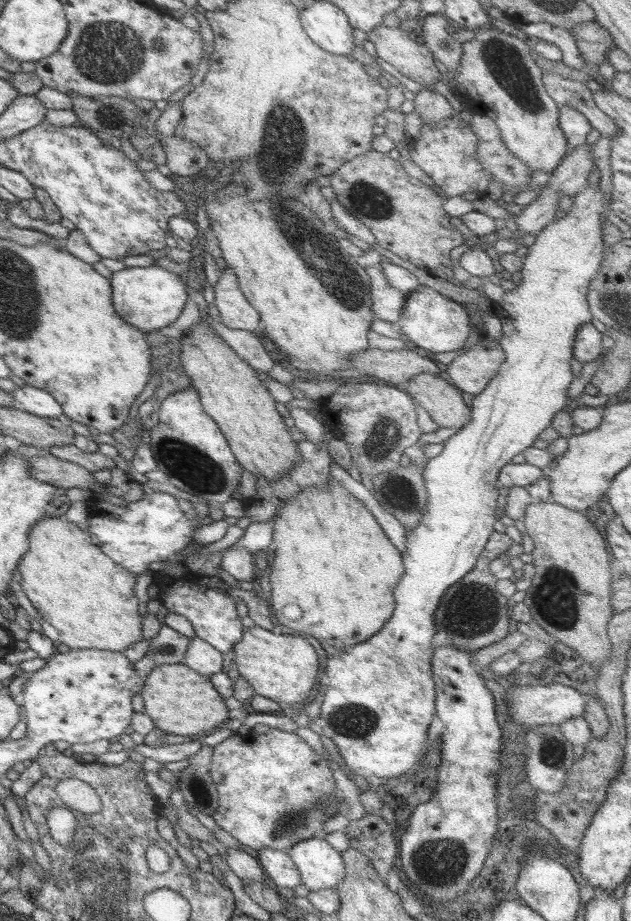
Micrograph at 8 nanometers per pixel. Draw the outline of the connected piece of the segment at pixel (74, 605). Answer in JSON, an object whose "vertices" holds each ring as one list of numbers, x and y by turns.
{"vertices":[[46,516,38,520,27,537,28,549,15,569,21,575,21,590,33,608,58,632,57,642,70,649,95,649,123,652,127,646,142,640,141,620,137,599,133,596,135,577,121,565,115,564,95,546,87,532,68,522,63,516]]}

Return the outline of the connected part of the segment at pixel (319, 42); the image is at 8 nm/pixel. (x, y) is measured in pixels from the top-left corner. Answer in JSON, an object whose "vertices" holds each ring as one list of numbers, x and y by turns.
{"vertices":[[327,2,306,4,299,13,301,28,321,50,334,55,349,56,354,47,352,26,347,17]]}

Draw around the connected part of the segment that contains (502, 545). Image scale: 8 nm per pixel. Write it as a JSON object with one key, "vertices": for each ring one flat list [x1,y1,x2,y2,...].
{"vertices":[[493,531,479,553,473,568,460,578,455,586,445,589,434,610,435,632,431,642,435,649,444,646,475,651,496,643,507,634,510,600,495,592,496,578,489,572,488,566,499,554,510,552,512,545,511,539,505,533]]}

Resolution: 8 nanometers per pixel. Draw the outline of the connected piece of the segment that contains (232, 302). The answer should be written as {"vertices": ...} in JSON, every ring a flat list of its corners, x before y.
{"vertices":[[226,266,221,270,212,289,213,305,217,308,223,326,231,330,254,333,260,316,245,300,243,293,239,290,236,276,229,267]]}

